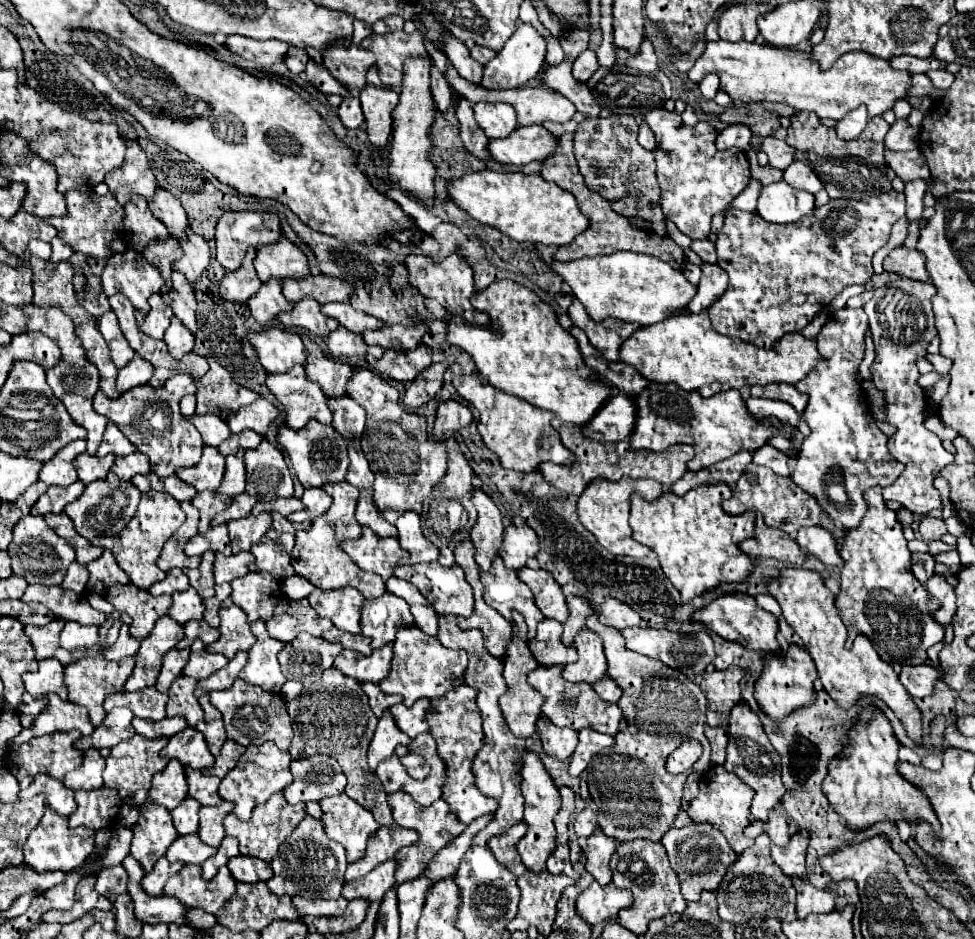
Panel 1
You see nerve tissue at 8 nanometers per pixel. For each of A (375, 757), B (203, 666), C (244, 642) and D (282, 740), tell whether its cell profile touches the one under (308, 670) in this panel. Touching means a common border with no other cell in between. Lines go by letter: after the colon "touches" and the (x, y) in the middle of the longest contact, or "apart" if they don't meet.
A: apart
B: apart
C: apart
D: apart

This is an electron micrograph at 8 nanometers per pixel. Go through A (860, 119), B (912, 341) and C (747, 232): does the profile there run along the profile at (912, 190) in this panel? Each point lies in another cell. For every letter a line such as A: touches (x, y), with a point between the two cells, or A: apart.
A: apart
B: apart
C: touches (905, 204)

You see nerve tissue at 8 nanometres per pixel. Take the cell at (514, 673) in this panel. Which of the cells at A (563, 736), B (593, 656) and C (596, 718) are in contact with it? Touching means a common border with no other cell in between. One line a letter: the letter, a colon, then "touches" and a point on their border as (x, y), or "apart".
A: touches (536, 723)
B: apart
C: touches (534, 690)

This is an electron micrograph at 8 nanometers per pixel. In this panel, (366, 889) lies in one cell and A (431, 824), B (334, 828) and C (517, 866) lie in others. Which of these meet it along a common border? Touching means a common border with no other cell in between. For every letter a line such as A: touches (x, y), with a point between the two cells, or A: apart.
A: touches (396, 869)
B: apart
C: apart

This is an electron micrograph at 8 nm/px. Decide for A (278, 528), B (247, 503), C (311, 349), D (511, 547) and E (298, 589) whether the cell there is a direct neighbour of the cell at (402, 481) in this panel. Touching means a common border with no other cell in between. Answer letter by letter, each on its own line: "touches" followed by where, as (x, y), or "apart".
A: apart
B: apart
C: touches (351, 377)
D: apart
E: apart

